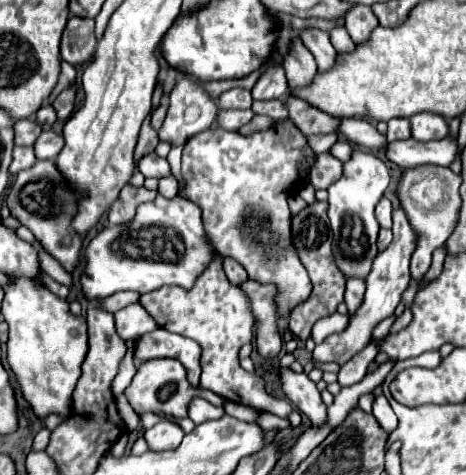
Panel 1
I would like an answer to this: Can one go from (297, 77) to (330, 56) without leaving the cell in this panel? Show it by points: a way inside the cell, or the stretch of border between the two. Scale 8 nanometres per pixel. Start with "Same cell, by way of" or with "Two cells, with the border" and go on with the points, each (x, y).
Two cells, with the border (300, 38), (302, 40), (302, 43), (310, 50), (310, 53), (314, 56), (314, 59), (317, 63), (317, 72)

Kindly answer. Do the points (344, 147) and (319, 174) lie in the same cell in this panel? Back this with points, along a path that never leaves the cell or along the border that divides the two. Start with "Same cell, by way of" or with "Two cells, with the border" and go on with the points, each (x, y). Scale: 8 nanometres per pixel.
Two cells, with the border (330, 152), (336, 159), (339, 159), (342, 163)

